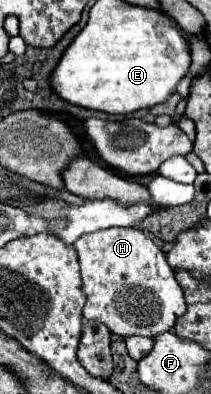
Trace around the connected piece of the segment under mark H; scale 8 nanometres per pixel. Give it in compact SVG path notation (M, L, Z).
M106 228L98 232L90 232L80 236L74 242L74 248L80 258L80 270L82 270L82 290L86 294L86 306L84 306L84 318L98 320L110 328L112 334L118 334L122 338L130 336L158 336L168 332L176 320L186 312L186 302L180 284L176 282L174 270L166 262L166 254L152 242L148 234L136 228Z

